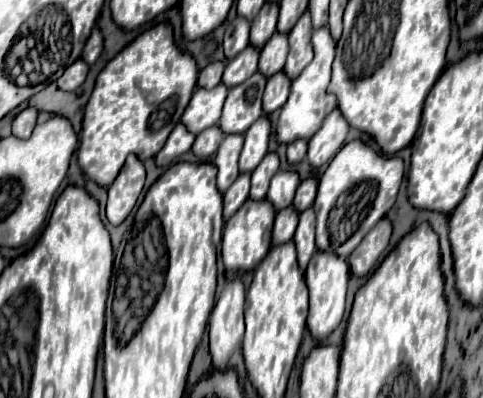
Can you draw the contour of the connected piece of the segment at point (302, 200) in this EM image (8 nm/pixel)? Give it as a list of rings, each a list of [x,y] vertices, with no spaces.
[[[307,178],[299,184],[297,194],[295,194],[295,202],[293,208],[297,208],[297,212],[301,214],[305,208],[311,208],[317,196],[317,180],[315,178]]]

